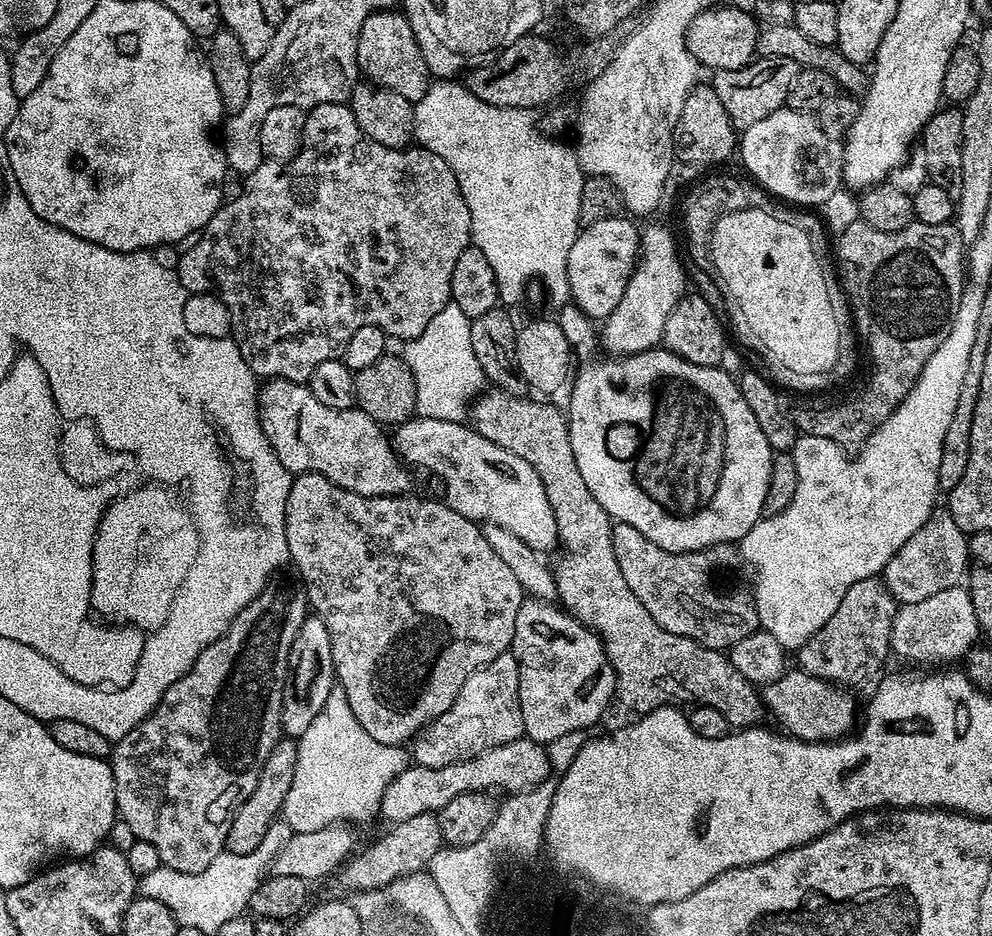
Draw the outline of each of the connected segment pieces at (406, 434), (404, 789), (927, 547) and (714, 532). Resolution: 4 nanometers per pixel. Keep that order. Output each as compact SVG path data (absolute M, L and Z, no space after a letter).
M421 415L395 425L394 447L405 465L425 468L444 483L443 499L458 514L502 526L502 530L510 530L510 534L522 538L526 546L541 554L548 554L559 545L558 524L550 498L546 498L538 470L526 458L518 458L518 454L510 454L510 450L490 442L490 438L482 438L467 423Z
M521 738L510 742L506 746L498 746L486 750L480 756L475 756L469 760L463 760L457 764L450 766L442 766L441 768L421 768L419 766L405 767L404 771L390 782L390 786L386 788L386 794L380 803L379 815L385 816L388 822L397 824L398 822L406 822L406 818L414 818L414 814L422 814L430 812L439 813L442 806L446 806L446 802L458 798L458 794L470 794L471 792L495 793L495 788L505 788L508 794L523 794L537 786L543 785L544 780L550 773L550 761L545 745L535 744L533 740Z
M934 510L917 532L910 537L910 542L898 550L894 558L884 567L882 579L890 594L900 604L923 602L942 590L957 587L965 579L970 568L968 554L968 536L947 510Z
M663 346L648 348L645 352L635 352L632 356L604 358L608 360L592 360L584 364L575 373L571 381L572 397L568 400L566 415L568 417L568 437L570 450L574 450L574 458L578 462L578 470L590 486L590 494L598 498L598 506L606 510L613 521L634 526L638 534L650 538L662 550L671 552L697 552L715 544L731 544L739 542L764 516L766 489L770 487L770 470L774 455L770 442L762 434L750 406L746 406L746 398L742 398L739 383L723 367L694 366L694 362L686 362L678 358L671 350Z

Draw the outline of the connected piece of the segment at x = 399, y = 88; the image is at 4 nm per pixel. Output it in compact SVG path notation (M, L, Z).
M400 10L372 12L366 22L362 22L362 30L358 34L356 66L365 81L394 94L402 94L402 98L413 102L422 99L430 83L426 58L422 58L414 30L410 30L410 22Z

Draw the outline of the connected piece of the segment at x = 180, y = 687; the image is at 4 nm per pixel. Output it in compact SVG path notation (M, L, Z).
M276 584L263 588L254 599L236 615L231 626L224 630L222 638L218 638L212 644L198 654L191 670L158 702L158 706L145 718L130 734L115 741L110 763L112 777L114 778L114 794L116 795L116 811L119 819L136 835L137 841L142 845L149 844L156 851L156 856L161 865L170 870L180 870L182 874L198 874L206 870L206 866L214 861L214 858L225 851L224 843L230 830L230 822L236 811L250 798L254 786L258 786L258 774L262 774L262 766L266 766L266 758L270 758L270 750L282 738L280 727L280 715L282 714L282 694L284 693L284 679L288 673L288 659L290 658L290 646L294 646L294 638L298 634L298 626L302 626L305 616L309 615L310 605L303 587L292 584Z

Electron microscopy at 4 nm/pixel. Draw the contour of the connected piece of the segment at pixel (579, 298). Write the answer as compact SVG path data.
M617 214L602 222L594 222L581 227L576 236L574 246L570 246L568 259L568 294L571 303L579 308L585 316L593 321L603 321L612 313L614 306L622 299L622 290L626 290L626 282L630 282L632 272L636 268L636 258L640 250L640 232L631 224L631 219L623 220L623 215Z

